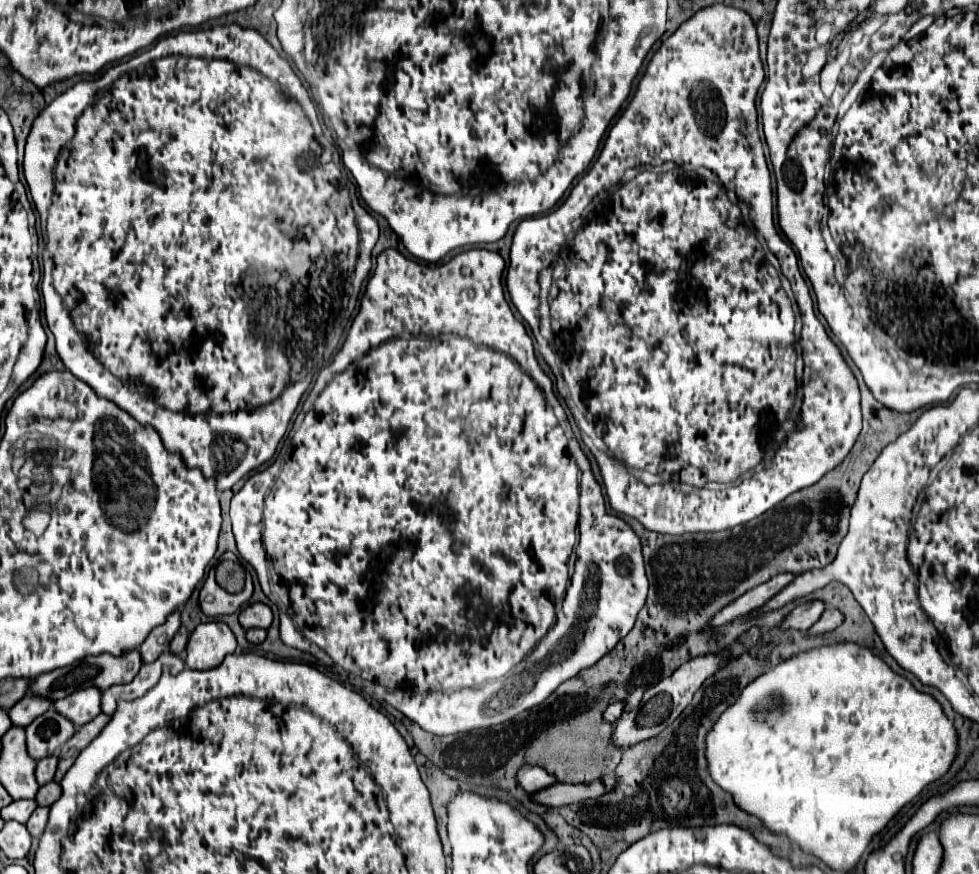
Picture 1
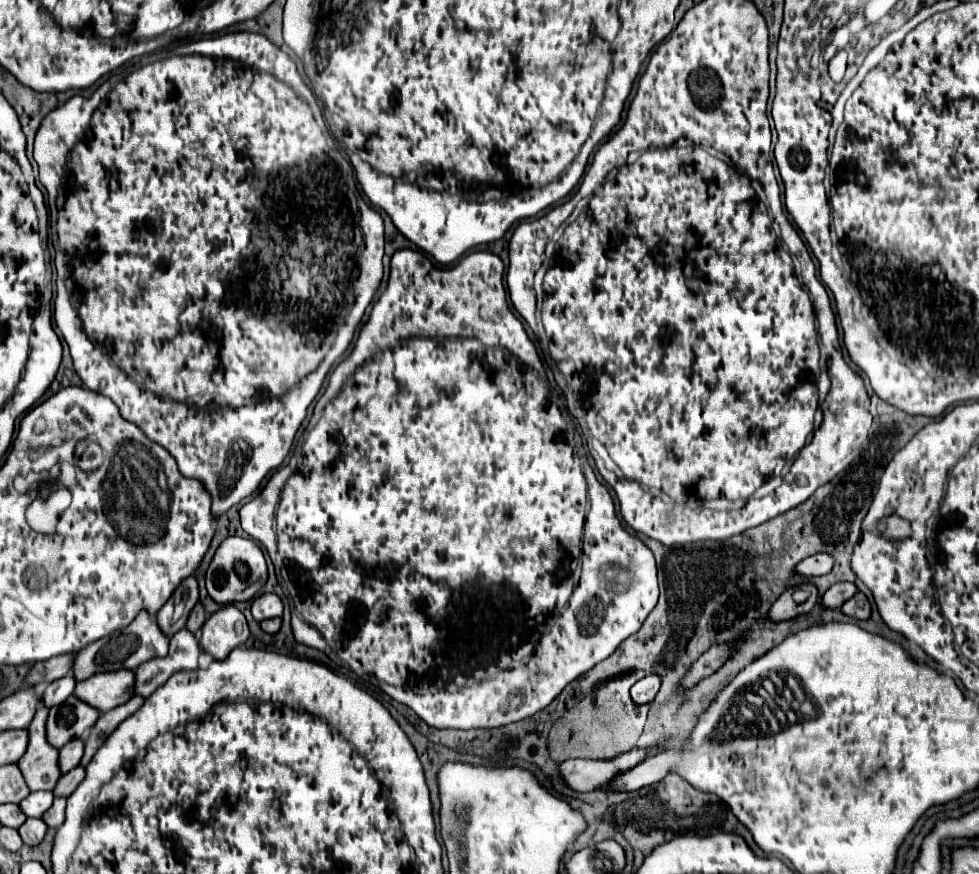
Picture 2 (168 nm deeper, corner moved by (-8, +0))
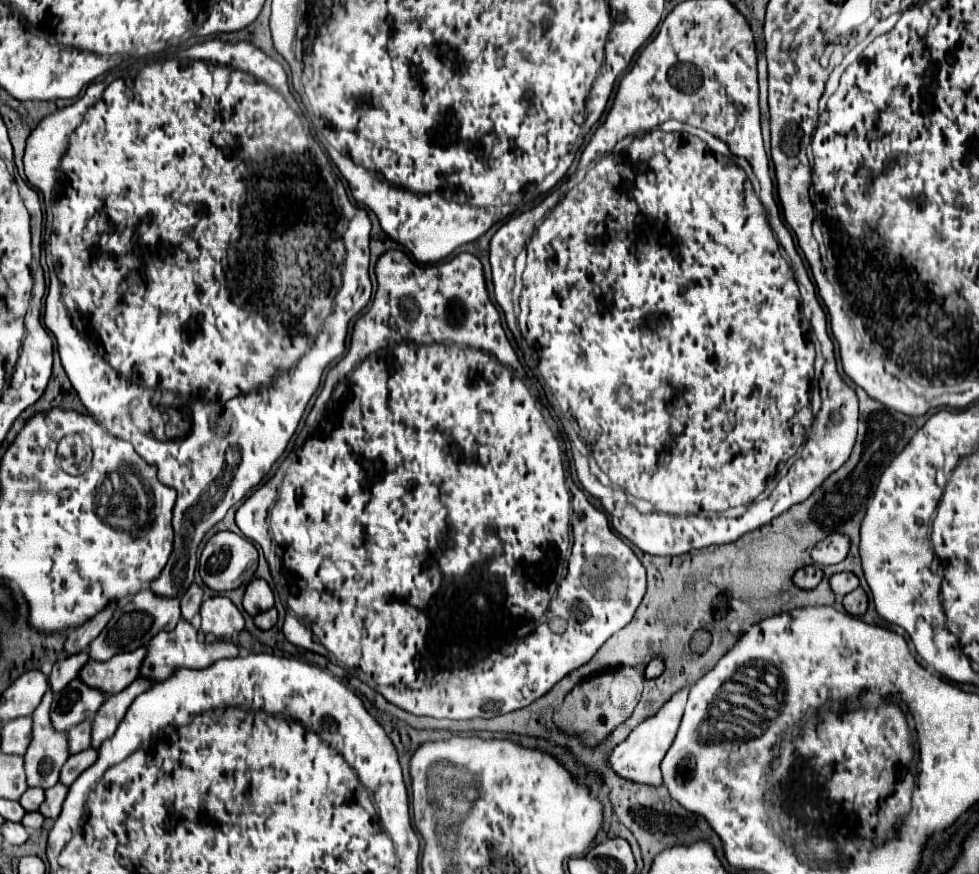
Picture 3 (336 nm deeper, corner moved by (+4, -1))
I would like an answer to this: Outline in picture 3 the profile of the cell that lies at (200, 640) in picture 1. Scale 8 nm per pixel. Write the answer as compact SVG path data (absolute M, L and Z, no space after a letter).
M211 597L201 605L201 631L205 635L213 635L215 639L231 639L233 633L243 631L243 615L239 613L239 609L227 599L227 597Z

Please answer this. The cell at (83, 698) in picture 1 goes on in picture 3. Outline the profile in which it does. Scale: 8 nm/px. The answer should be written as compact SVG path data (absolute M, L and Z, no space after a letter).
M145 647L135 653L121 653L119 657L103 663L87 661L79 671L79 679L91 689L99 689L103 695L115 695L137 679L143 657Z

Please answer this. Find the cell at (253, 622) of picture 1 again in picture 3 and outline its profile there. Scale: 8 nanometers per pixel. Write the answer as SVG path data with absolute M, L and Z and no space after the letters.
M253 579L249 585L247 585L247 591L245 591L245 597L243 597L243 609L255 617L267 609L273 607L273 591L271 587L263 581L263 579Z

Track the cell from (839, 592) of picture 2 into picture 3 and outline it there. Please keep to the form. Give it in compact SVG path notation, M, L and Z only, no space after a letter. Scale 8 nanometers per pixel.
M835 573L831 575L829 579L829 585L831 585L831 591L839 597L851 593L853 589L859 587L859 579L853 575L853 573Z

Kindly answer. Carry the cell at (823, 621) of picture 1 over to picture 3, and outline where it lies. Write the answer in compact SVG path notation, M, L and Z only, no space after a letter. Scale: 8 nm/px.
M859 587L859 589L851 591L851 593L847 593L843 597L843 607L845 607L845 611L849 615L861 617L867 611L867 595L865 595L865 591Z

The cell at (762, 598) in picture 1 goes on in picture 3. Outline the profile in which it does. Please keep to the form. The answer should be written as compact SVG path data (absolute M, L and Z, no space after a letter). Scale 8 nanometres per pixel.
M833 533L831 537L823 539L813 547L811 559L815 565L827 567L843 561L847 557L847 551L849 551L849 539L843 537L841 533Z

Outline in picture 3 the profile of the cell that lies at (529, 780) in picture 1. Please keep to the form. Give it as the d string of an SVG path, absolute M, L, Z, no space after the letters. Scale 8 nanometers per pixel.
M681 689L679 693L675 693L675 697L671 697L671 701L667 701L667 705L663 705L663 709L659 709L657 715L653 715L647 721L643 721L641 725L637 725L631 731L631 735L609 753L609 765L619 777L637 781L637 783L661 785L659 761L665 757L667 749L671 747L671 743L677 735L677 729L679 729L679 723L683 717L683 709L685 709L685 701L687 701L687 693L689 693L689 689Z

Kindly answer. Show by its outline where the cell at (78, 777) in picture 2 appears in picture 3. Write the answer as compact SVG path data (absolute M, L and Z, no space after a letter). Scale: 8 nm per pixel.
M85 749L83 753L77 753L75 757L69 757L61 769L59 775L59 783L69 787L93 761L97 759L97 751L95 749Z

